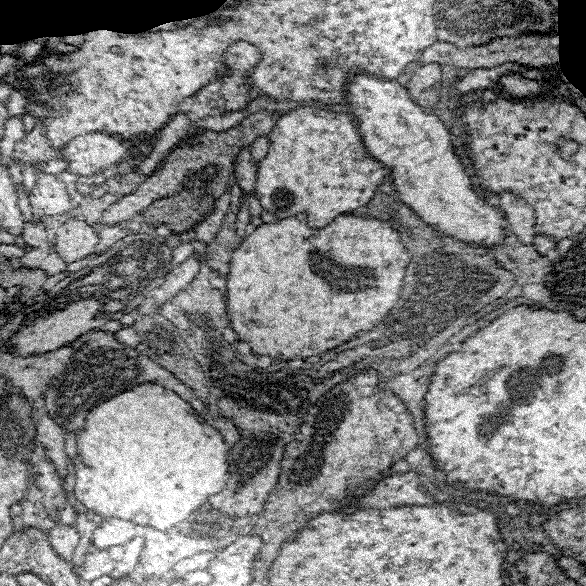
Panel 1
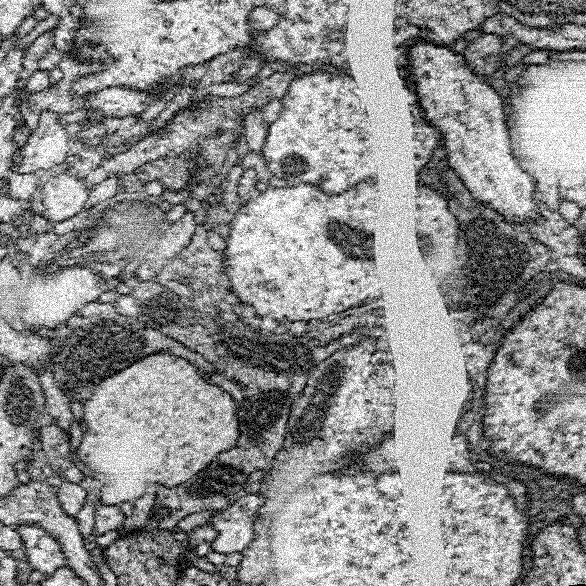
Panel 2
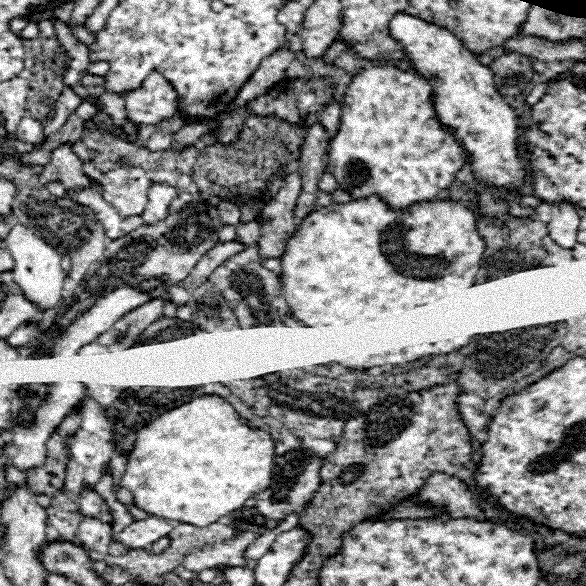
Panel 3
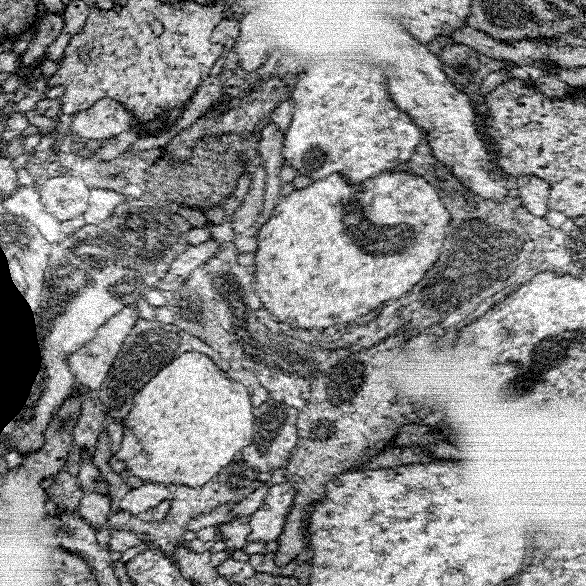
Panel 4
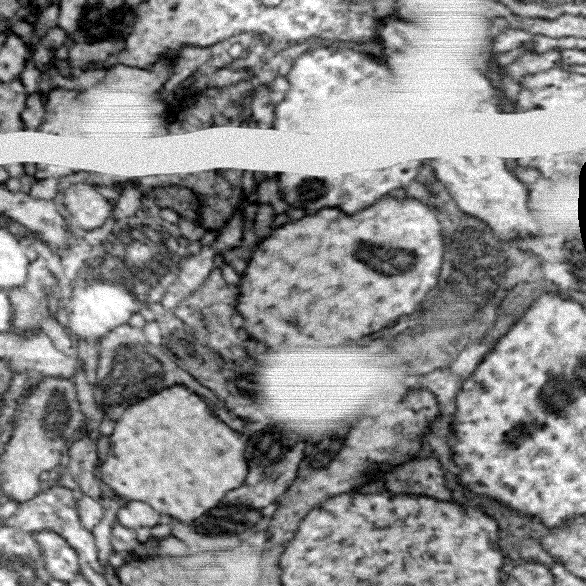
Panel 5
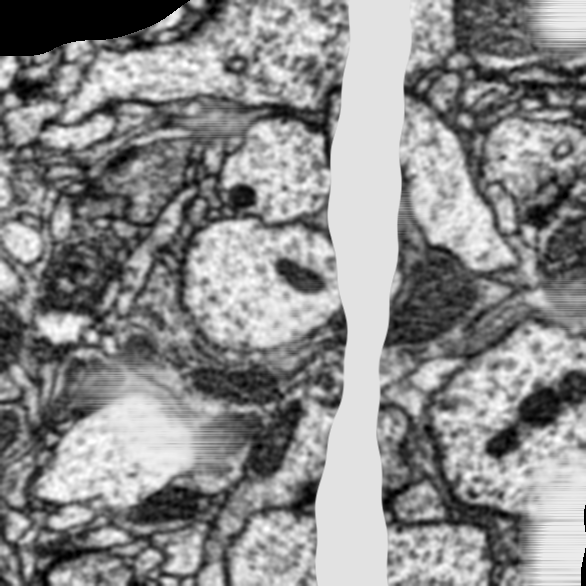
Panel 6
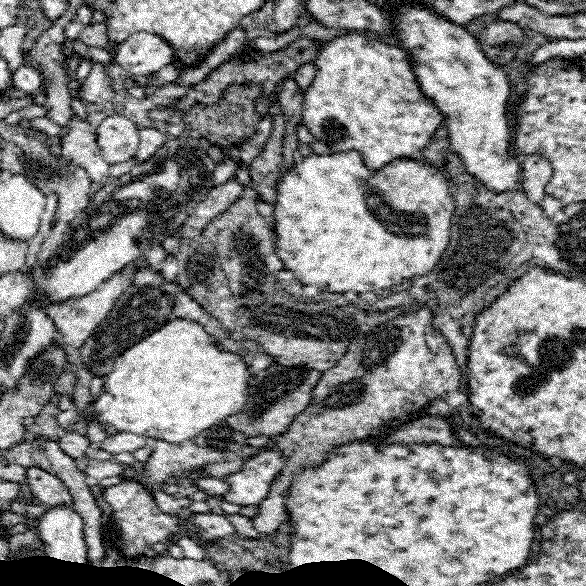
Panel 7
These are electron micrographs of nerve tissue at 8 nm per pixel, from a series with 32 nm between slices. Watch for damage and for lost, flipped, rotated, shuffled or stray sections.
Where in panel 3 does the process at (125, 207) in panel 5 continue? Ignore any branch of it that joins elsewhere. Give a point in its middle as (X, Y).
(160, 196)

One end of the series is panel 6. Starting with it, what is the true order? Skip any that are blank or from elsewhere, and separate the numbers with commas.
6, 5, 2, 1, 7, 4, 3

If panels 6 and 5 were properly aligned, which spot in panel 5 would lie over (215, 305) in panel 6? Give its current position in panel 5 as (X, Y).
(271, 311)

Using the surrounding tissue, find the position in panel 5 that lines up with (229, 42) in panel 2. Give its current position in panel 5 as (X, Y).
(236, 25)

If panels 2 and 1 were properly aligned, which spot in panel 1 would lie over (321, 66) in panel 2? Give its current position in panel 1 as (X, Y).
(307, 103)

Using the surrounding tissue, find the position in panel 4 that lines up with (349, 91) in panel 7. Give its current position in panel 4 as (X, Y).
(328, 117)

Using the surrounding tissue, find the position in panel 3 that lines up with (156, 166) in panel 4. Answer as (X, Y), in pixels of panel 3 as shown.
(205, 152)

